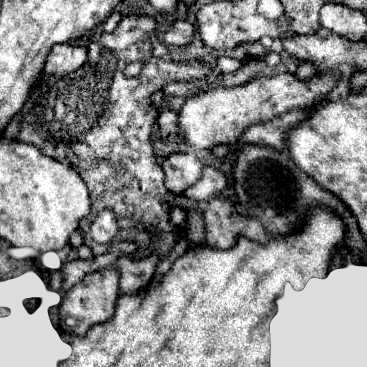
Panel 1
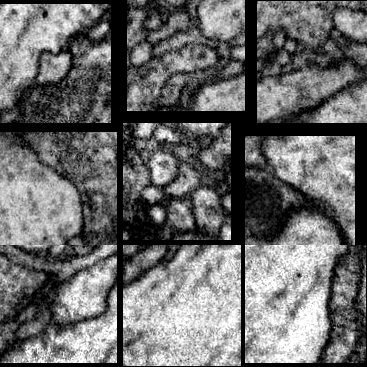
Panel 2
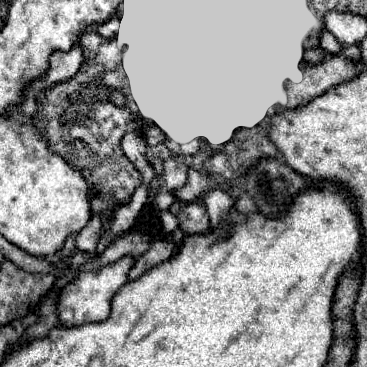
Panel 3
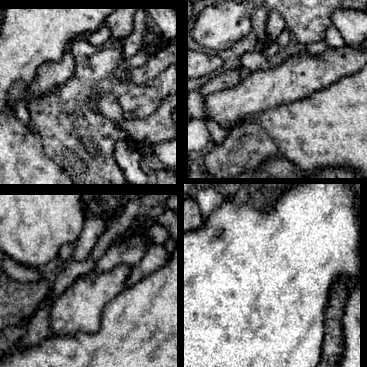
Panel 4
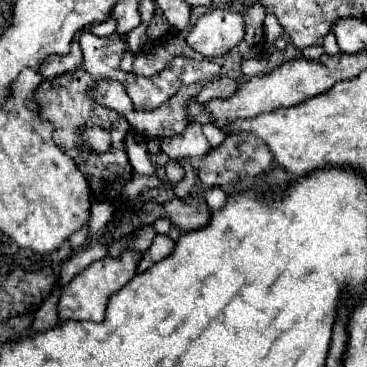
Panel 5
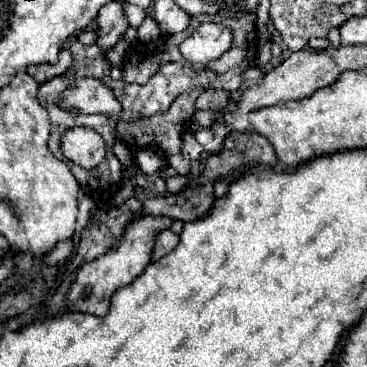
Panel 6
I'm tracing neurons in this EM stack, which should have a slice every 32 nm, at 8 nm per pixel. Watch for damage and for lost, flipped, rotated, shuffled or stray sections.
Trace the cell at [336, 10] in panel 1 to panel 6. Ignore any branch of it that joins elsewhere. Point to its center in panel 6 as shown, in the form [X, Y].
[361, 31]

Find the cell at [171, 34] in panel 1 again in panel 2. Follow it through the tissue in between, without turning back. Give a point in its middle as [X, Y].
[177, 23]

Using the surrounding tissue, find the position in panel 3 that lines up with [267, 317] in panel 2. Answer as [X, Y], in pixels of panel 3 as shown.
[269, 322]

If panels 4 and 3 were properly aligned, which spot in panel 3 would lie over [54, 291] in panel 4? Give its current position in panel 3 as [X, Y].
[61, 280]

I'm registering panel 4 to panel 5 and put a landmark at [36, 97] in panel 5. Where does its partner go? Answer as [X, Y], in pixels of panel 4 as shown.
[28, 106]

